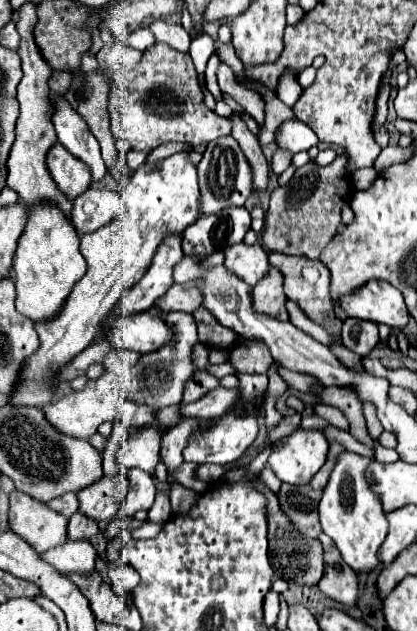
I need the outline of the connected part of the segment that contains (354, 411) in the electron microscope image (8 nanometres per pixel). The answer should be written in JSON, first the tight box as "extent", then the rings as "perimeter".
{"extent":[319,387,377,447],"perimeter":[[[327,387],[323,391],[323,395],[319,397],[321,403],[327,403],[327,405],[333,405],[337,409],[341,409],[349,423],[351,423],[351,435],[355,439],[361,439],[365,441],[365,445],[371,445],[375,447],[377,443],[371,443],[371,439],[367,439],[367,431],[365,431],[365,423],[363,423],[363,405],[361,401],[355,397],[355,393],[351,389],[345,389],[345,387]]]}

